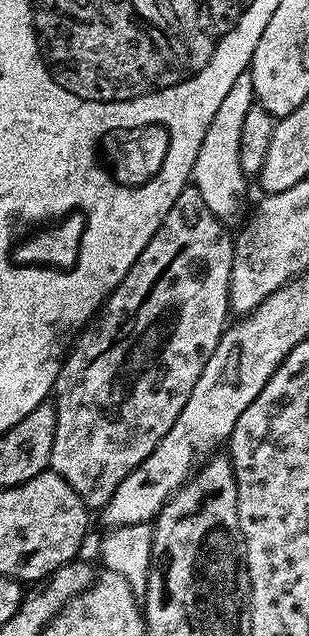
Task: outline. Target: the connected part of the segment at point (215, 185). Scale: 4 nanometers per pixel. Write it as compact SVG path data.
M250 72L240 73L236 76L231 91L224 96L218 111L212 116L204 141L200 144L200 151L197 152L196 164L193 165L192 184L200 192L204 204L211 209L212 214L223 222L229 222L241 210L248 194L249 181L239 162L240 135L245 114L255 102Z

